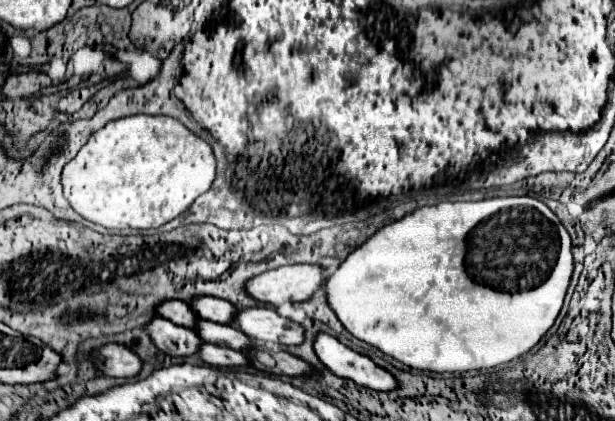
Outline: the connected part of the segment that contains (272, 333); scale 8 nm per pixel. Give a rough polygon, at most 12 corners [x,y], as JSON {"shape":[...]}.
{"shape":[[268,306],[240,308],[232,324],[258,344],[302,342],[302,326]]}

